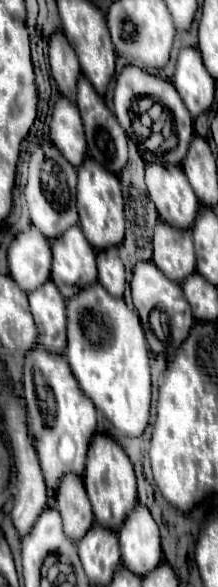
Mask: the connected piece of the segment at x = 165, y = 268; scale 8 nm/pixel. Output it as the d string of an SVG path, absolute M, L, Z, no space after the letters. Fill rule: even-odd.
M159 222L153 236L153 264L173 282L183 282L195 272L191 232Z

